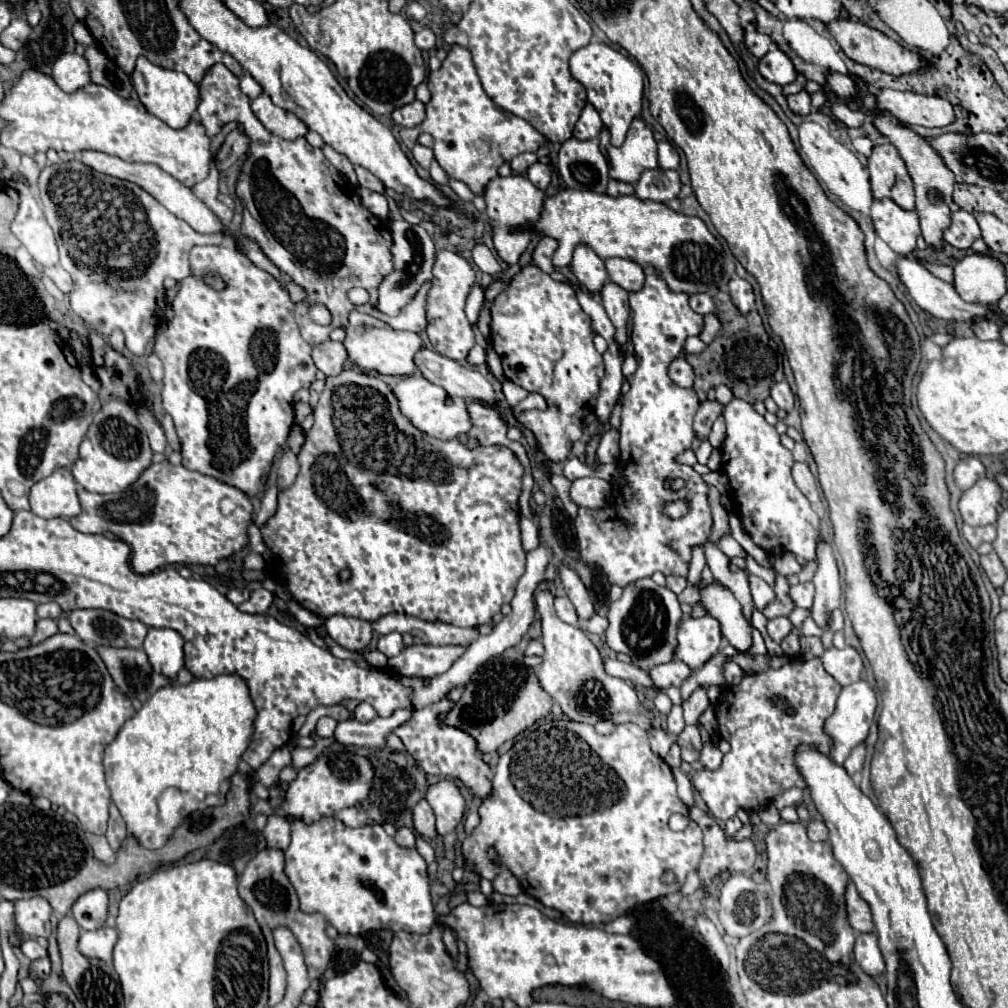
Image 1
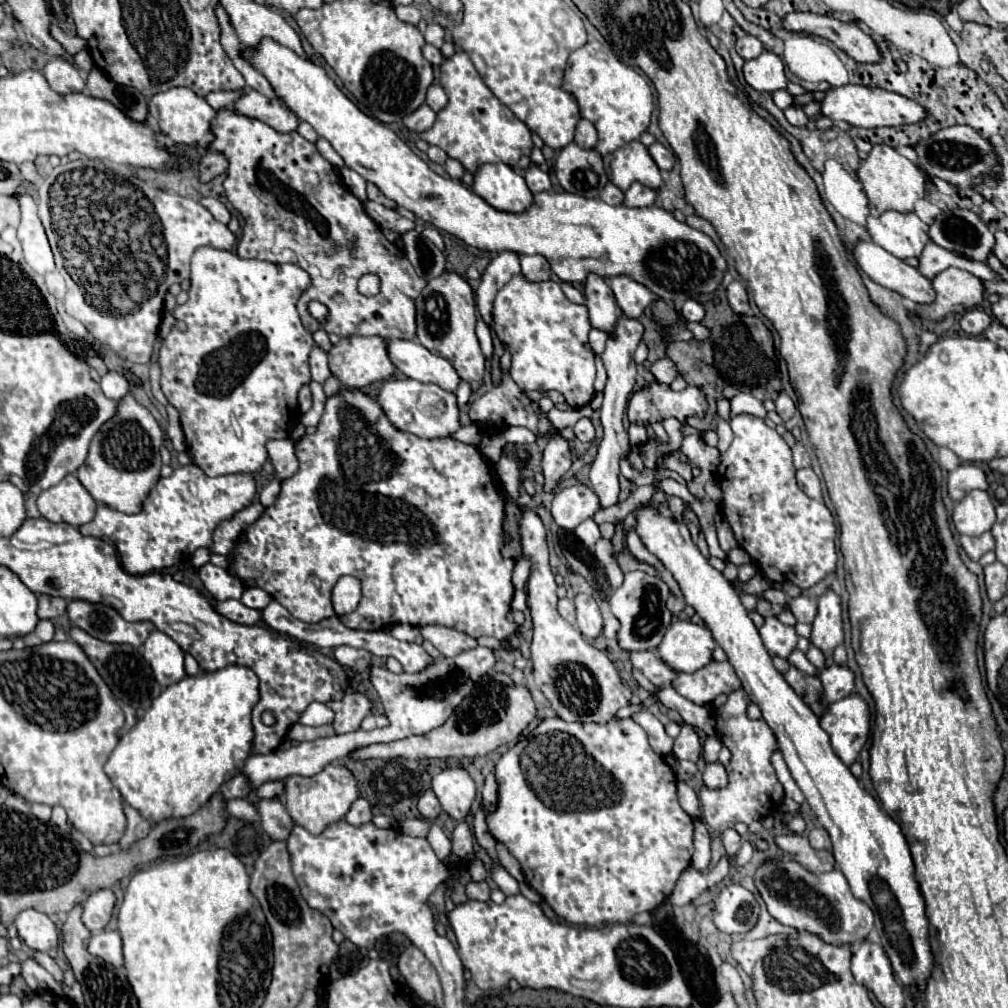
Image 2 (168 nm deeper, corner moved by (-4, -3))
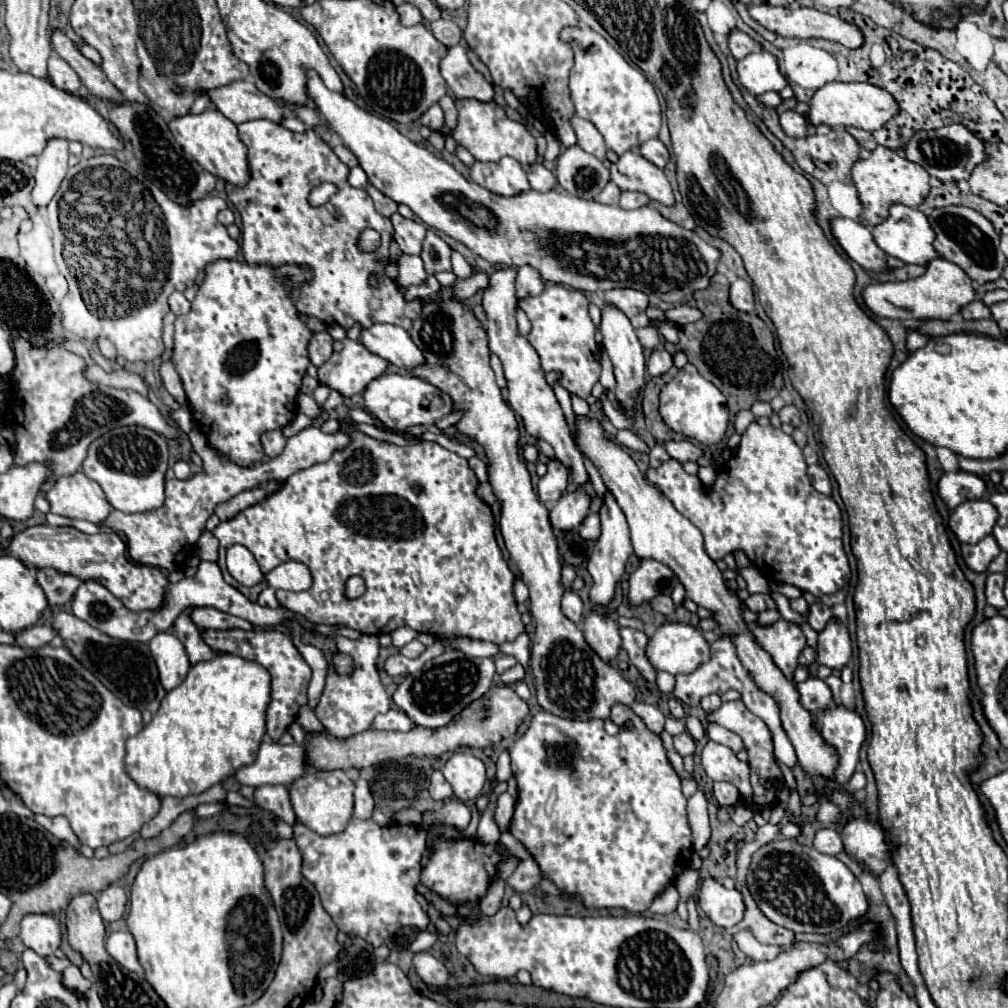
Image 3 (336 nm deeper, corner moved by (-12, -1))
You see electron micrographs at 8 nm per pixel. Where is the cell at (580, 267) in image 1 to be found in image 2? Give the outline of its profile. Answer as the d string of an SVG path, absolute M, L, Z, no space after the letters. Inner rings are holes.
M588 275L588 281L584 285L584 295L590 315L590 325L612 337L620 311L608 283L598 275Z

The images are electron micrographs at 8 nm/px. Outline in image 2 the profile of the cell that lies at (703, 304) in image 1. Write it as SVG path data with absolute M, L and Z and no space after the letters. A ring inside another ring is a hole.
M688 299L682 307L680 307L680 315L682 315L682 319L684 321L702 321L704 319L704 307L698 303L698 301L694 301L694 299Z

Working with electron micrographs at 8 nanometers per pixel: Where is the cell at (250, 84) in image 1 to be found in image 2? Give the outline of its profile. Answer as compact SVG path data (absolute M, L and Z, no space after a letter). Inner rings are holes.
M242 89L242 91L218 91L218 93L210 93L210 95L206 95L204 99L206 99L206 103L214 109L214 111L222 111L224 107L230 107L232 103L234 103L234 99L238 99L240 95L244 95L246 93L246 89Z

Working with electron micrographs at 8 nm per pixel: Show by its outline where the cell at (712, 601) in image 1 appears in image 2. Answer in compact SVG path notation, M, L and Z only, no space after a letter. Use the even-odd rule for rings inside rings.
M638 505L634 513L634 531L642 545L672 573L684 601L694 607L704 625L712 631L714 641L728 655L730 665L742 681L742 689L748 693L750 701L762 709L762 717L776 735L778 749L782 751L794 781L832 839L832 853L838 869L846 875L852 893L874 911L874 927L882 939L882 947L888 951L896 979L904 987L918 985L920 991L924 991L926 979L934 967L934 957L928 943L926 905L914 879L914 861L900 825L860 787L858 779L832 751L830 737L820 727L818 717L774 669L758 629L740 603L736 589L698 551L688 527L684 523L678 525L674 517L664 517L652 505Z

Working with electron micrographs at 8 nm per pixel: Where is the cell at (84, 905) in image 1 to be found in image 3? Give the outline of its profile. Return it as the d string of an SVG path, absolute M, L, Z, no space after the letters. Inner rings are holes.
M110 885L102 893L96 895L96 901L98 901L98 911L100 911L104 923L112 923L124 915L128 899L126 899L126 893L122 887Z

